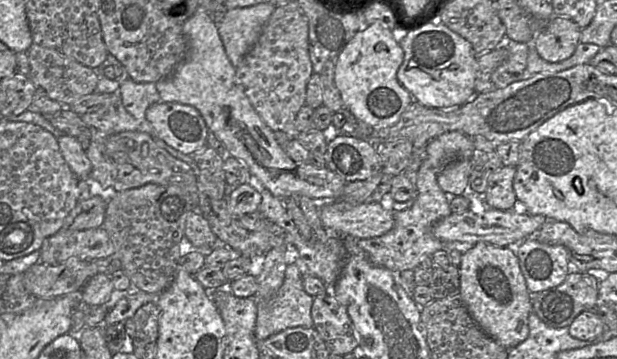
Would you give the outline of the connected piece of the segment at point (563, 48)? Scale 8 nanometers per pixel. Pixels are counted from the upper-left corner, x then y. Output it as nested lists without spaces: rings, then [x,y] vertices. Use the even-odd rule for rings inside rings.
[[[554,16],[535,40],[542,59],[558,63],[570,58],[580,43],[582,29],[569,18]]]

